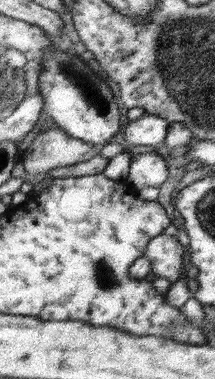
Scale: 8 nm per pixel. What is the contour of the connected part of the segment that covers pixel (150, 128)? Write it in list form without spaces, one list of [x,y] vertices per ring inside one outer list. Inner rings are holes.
[[[143,113],[136,120],[129,120],[124,138],[129,144],[156,147],[164,142],[169,123],[156,114]]]

